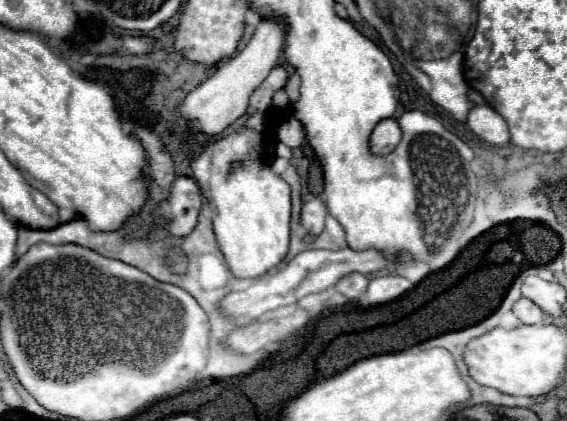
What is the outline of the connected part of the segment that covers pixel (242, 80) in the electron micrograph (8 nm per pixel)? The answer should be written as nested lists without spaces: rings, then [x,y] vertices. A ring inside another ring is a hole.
[[[259,21],[257,31],[253,39],[247,43],[247,47],[229,57],[227,61],[223,61],[207,81],[203,81],[195,91],[191,91],[185,97],[183,105],[179,107],[179,113],[191,121],[191,129],[205,131],[209,135],[219,135],[225,127],[237,121],[247,111],[251,93],[263,83],[269,71],[277,65],[283,39],[285,39],[285,25],[281,21]]]

